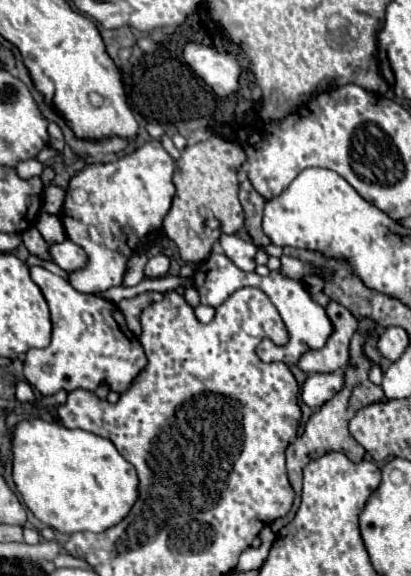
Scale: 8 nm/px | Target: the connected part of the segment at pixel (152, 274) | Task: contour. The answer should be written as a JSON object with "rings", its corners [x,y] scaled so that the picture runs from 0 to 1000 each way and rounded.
{"rings":[[[392,438],[360,450],[360,457],[350,464],[350,477],[360,484],[384,484],[384,481],[409,477],[409,464],[414,464],[414,450]]]}

